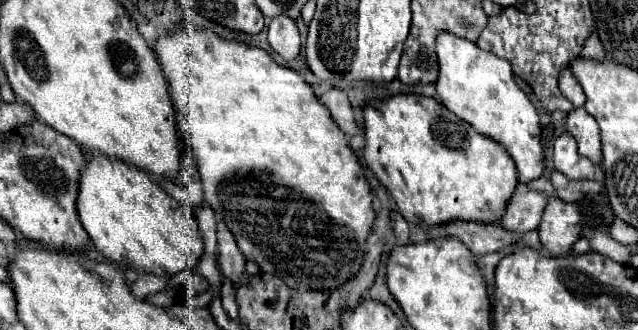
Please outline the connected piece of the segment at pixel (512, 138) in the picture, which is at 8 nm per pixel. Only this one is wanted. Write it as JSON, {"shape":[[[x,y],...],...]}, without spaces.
{"shape":[[[442,32],[436,40],[440,76],[436,92],[442,104],[468,122],[482,136],[496,140],[516,162],[520,182],[532,182],[544,174],[546,156],[540,142],[540,118],[530,98],[514,82],[512,68],[506,60],[480,50],[474,42]]]}

